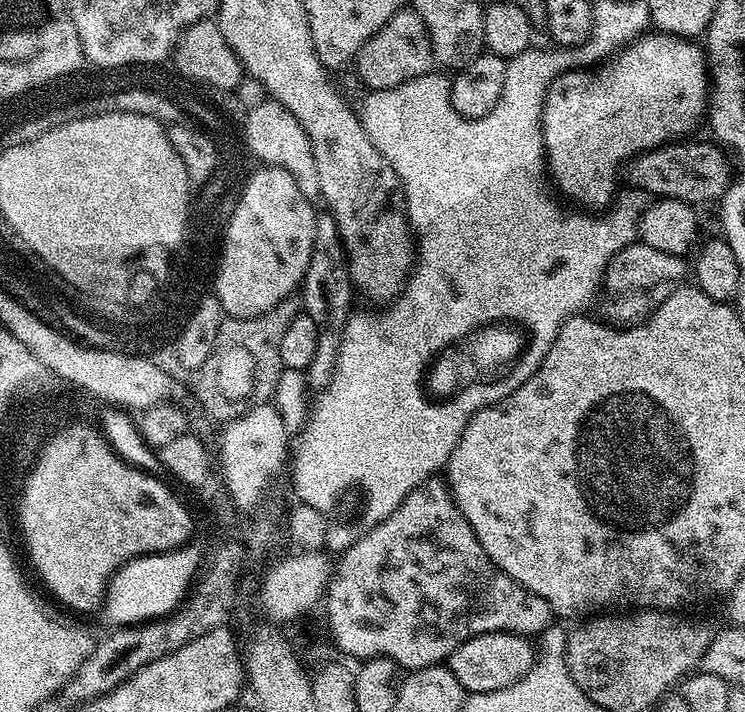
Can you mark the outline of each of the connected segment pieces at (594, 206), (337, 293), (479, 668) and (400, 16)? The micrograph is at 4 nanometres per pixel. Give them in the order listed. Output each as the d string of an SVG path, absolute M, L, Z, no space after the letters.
M652 30L632 44L624 45L596 70L593 76L587 76L584 70L569 70L556 77L548 87L542 114L544 155L551 183L588 210L604 210L613 203L618 192L616 175L619 172L621 175L625 162L642 152L687 137L684 135L705 119L710 108L710 67L705 49L692 40Z
M324 210L316 217L314 230L314 246L311 248L310 266L306 266L302 285L302 308L310 318L314 318L314 326L318 326L318 350L314 350L314 362L306 369L306 380L316 390L322 390L332 381L336 369L338 350L342 346L342 334L346 330L348 317L354 311L352 296L354 285L348 269L348 256L344 253L344 243L338 234L338 226L331 212Z
M487 632L462 642L462 646L448 655L446 667L458 678L458 682L462 682L465 693L471 694L493 692L521 683L537 660L537 649L529 637L513 632Z
M405 6L394 13L390 22L382 26L360 47L354 57L354 65L365 84L365 89L393 88L402 82L426 75L433 67L434 57L430 34L422 18L411 7Z

